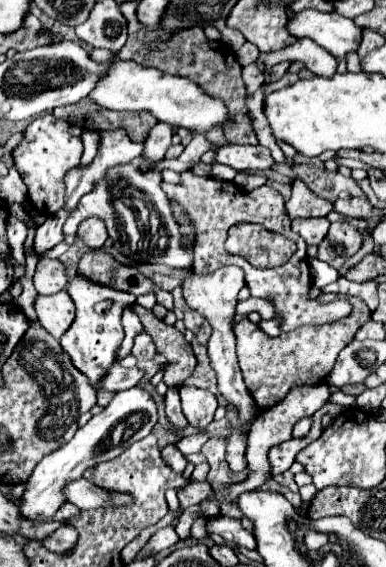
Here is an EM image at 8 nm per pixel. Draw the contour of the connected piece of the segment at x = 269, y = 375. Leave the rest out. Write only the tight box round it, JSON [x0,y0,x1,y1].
[234,296,370,408]

